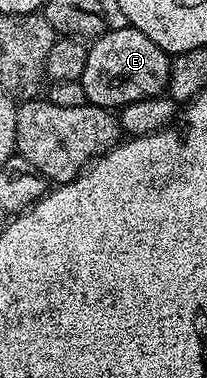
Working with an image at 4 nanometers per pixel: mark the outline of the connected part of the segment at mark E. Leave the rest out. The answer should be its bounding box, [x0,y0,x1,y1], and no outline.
[81,26,172,110]

